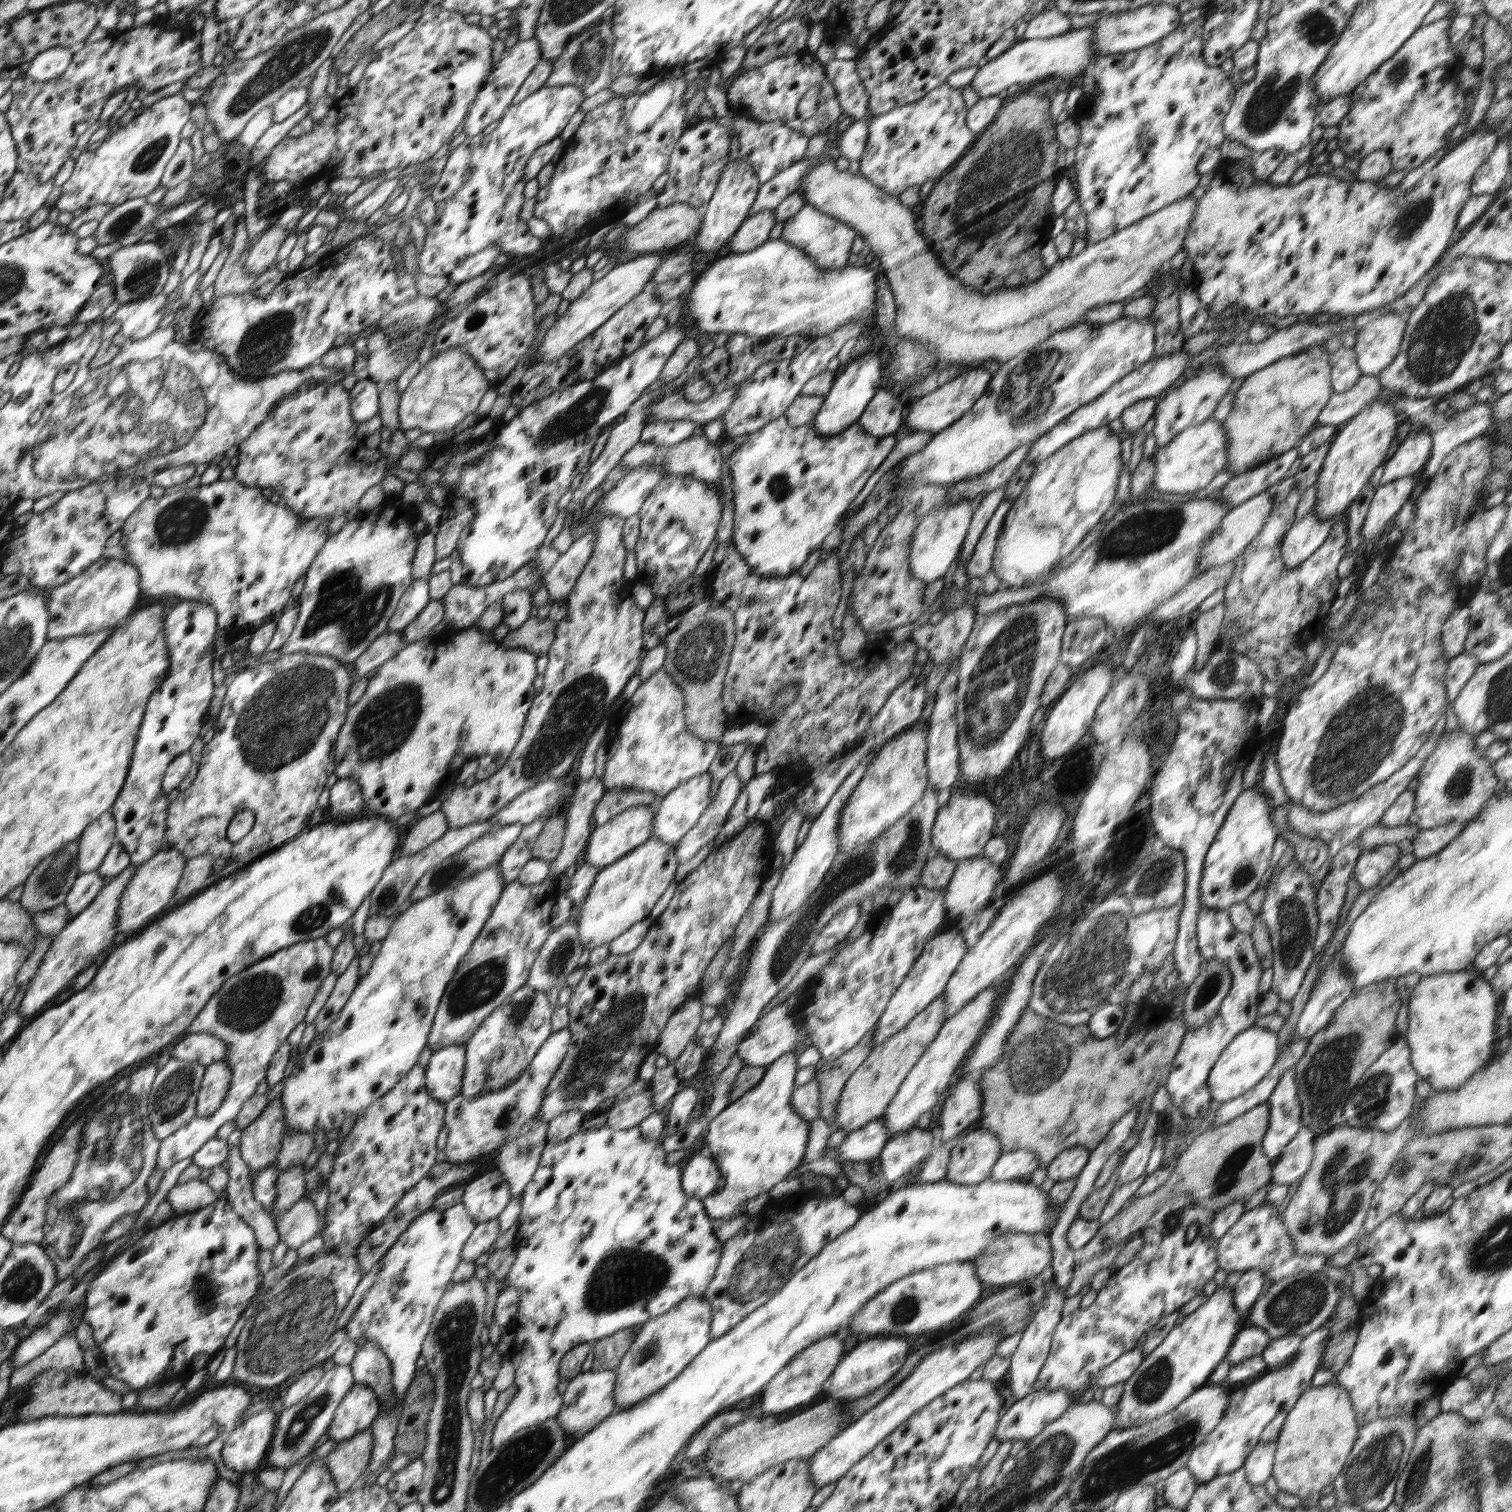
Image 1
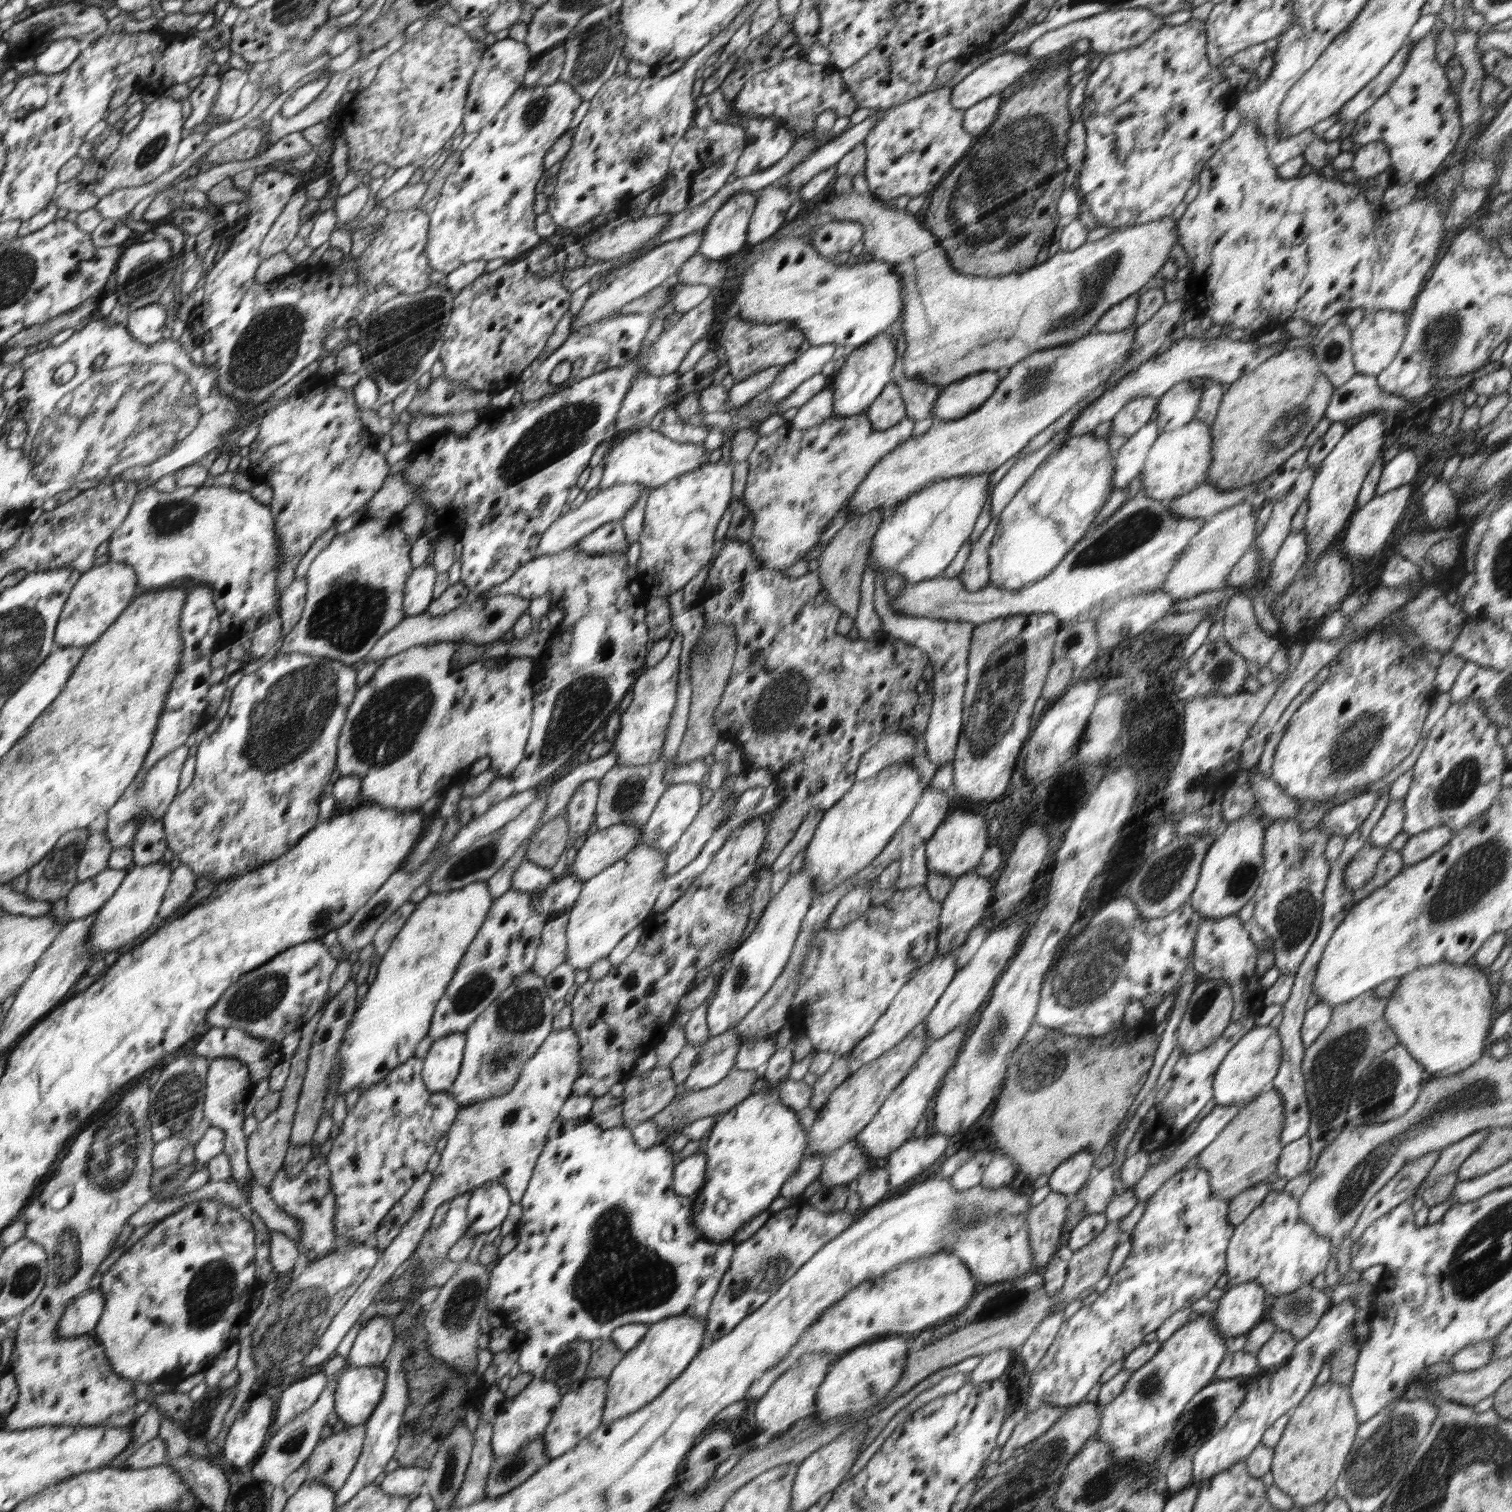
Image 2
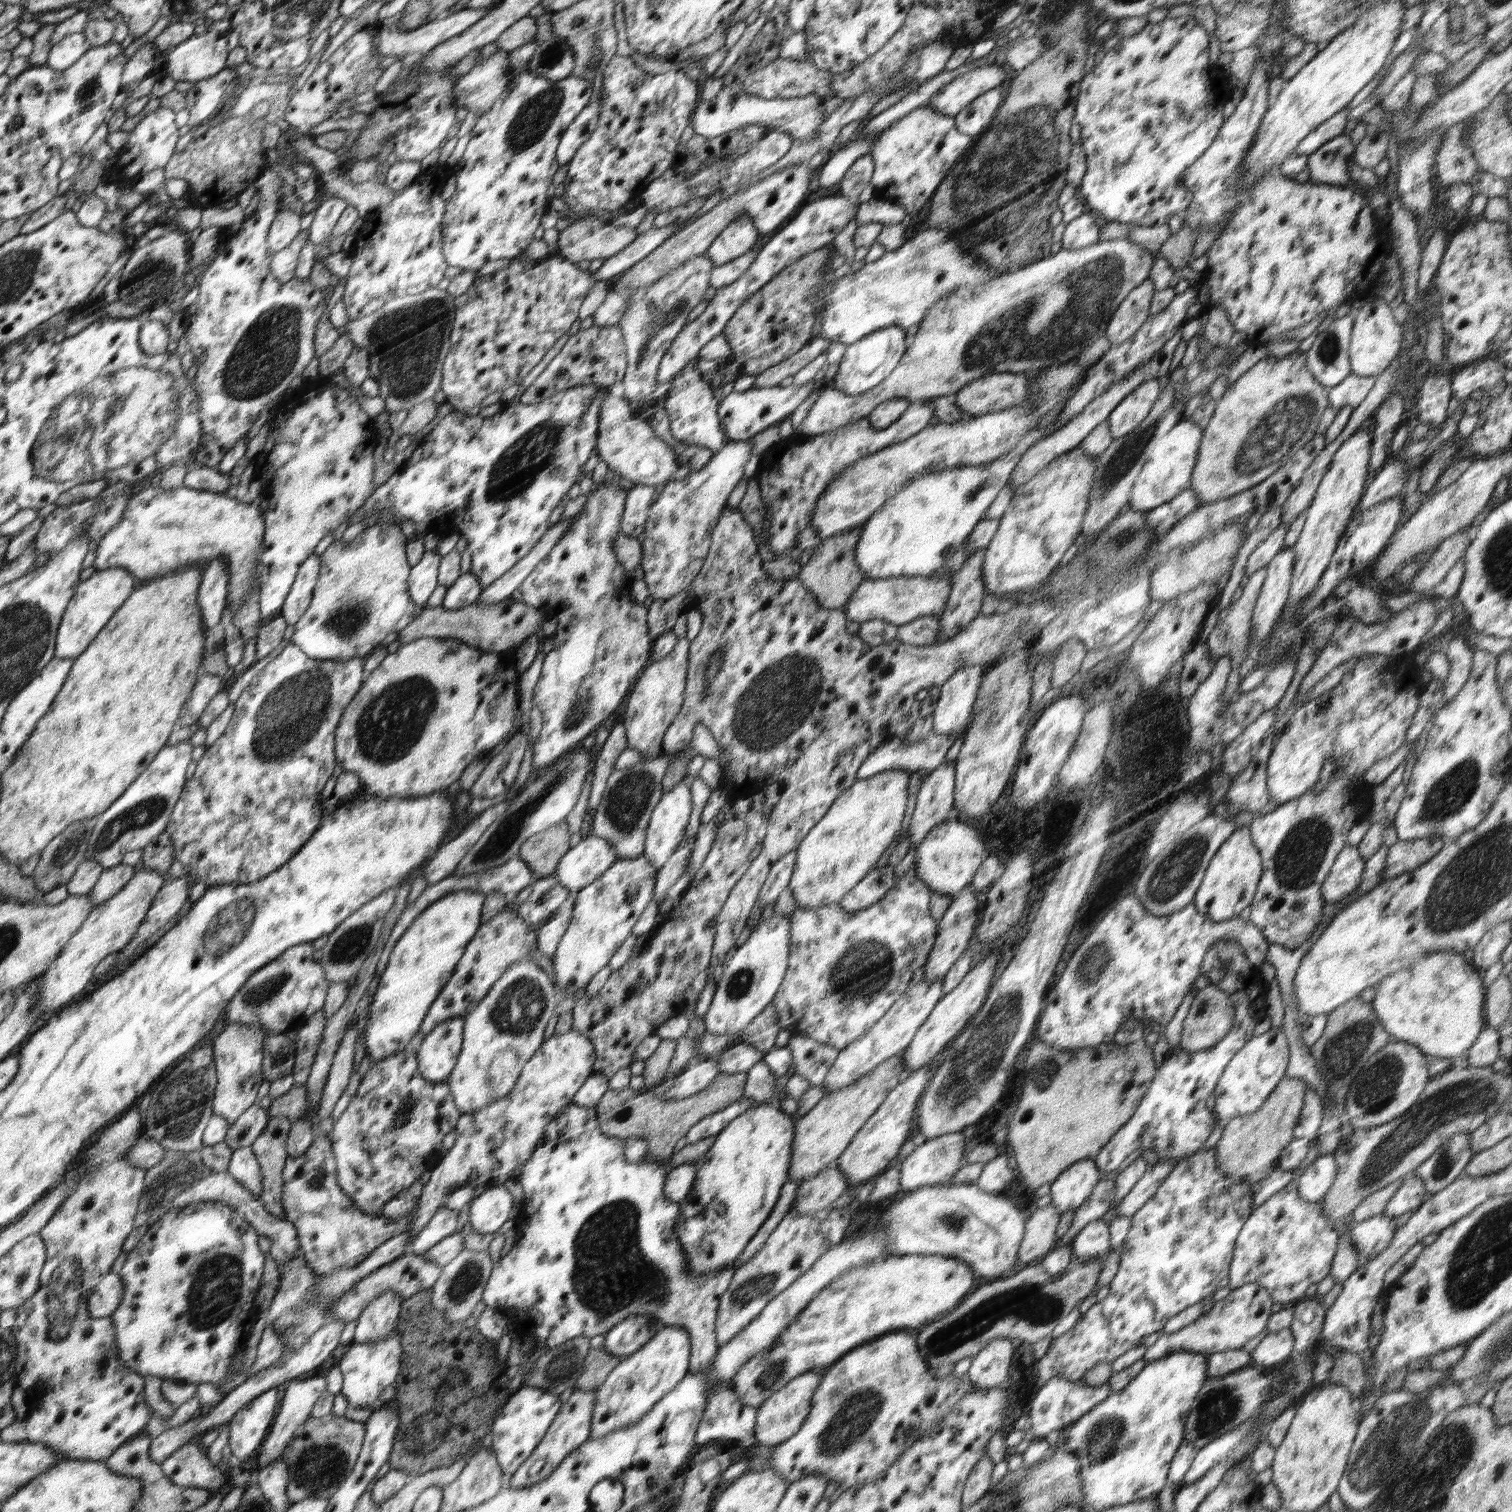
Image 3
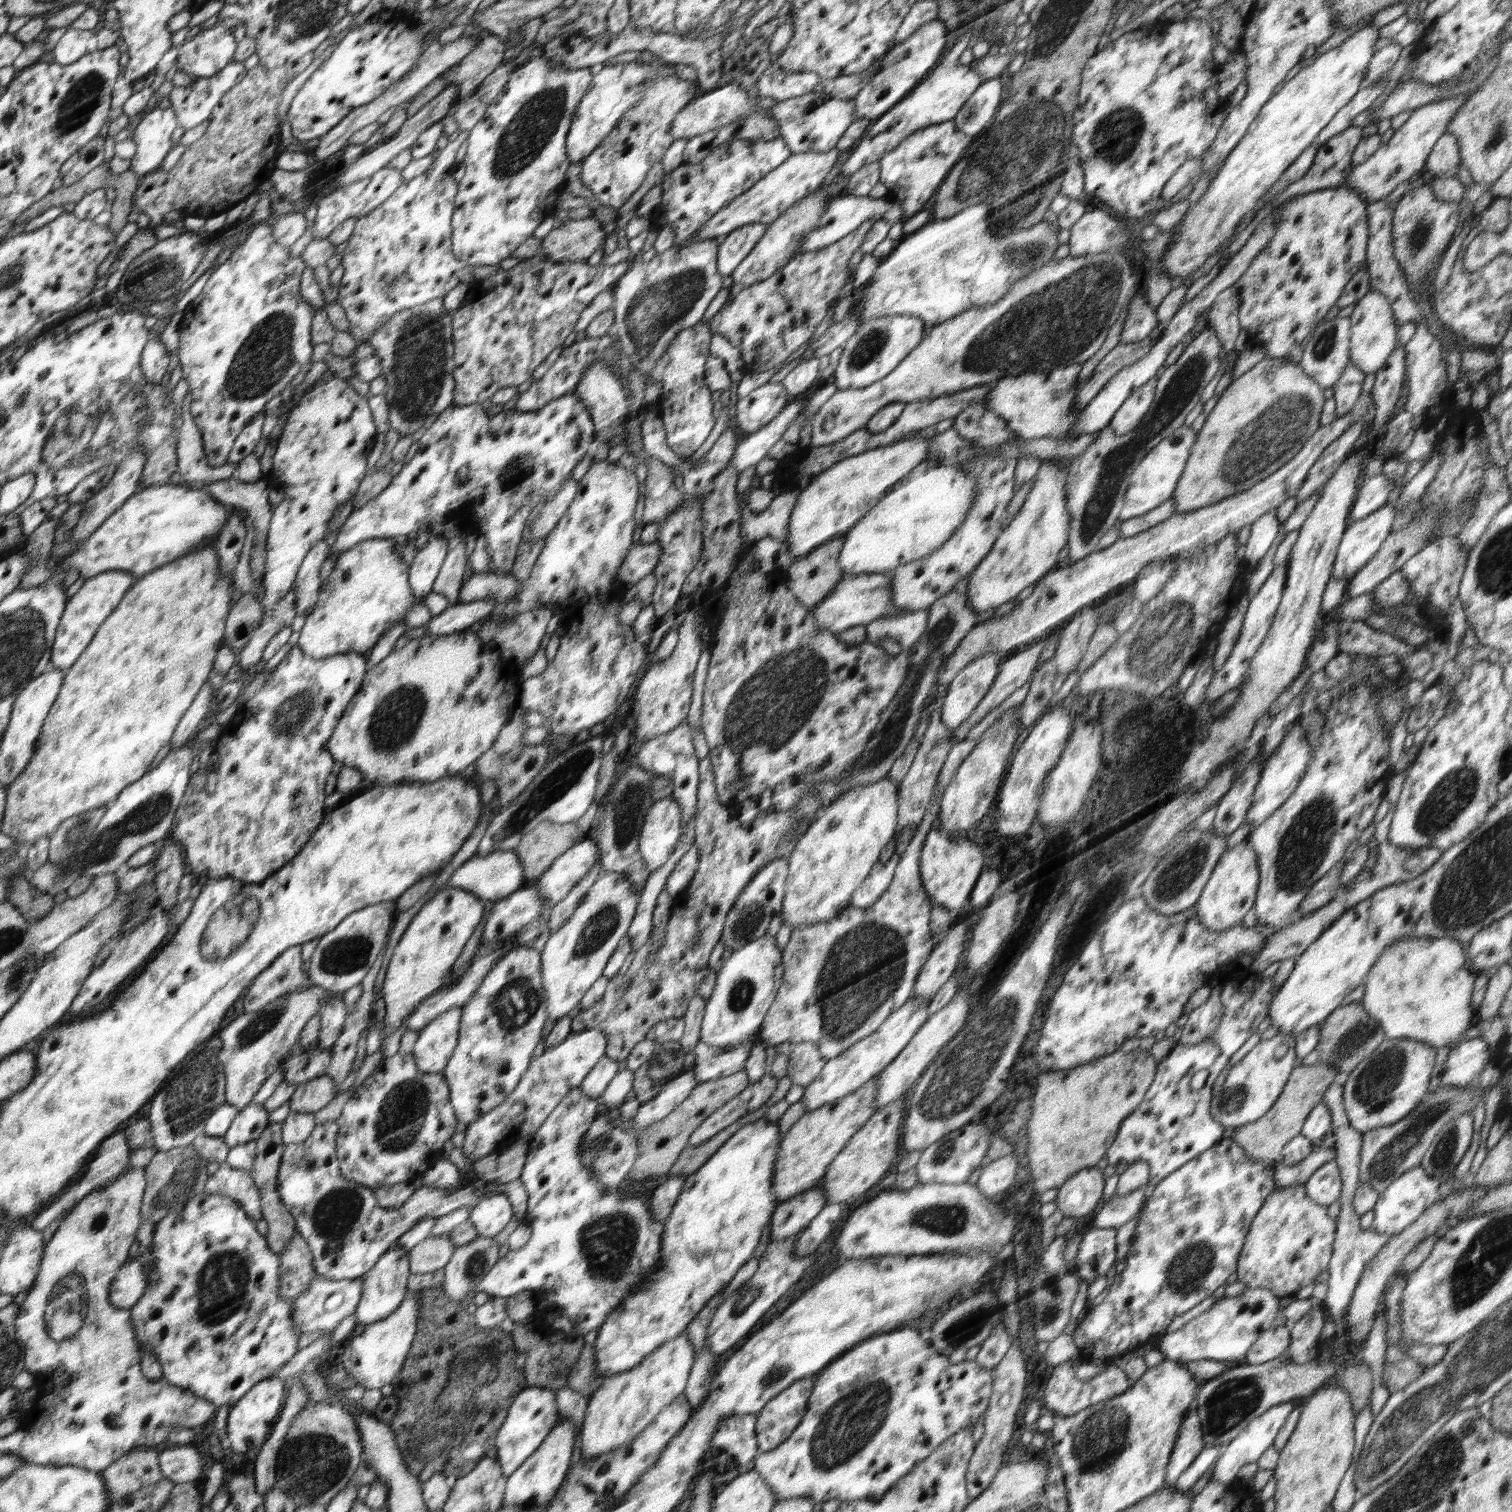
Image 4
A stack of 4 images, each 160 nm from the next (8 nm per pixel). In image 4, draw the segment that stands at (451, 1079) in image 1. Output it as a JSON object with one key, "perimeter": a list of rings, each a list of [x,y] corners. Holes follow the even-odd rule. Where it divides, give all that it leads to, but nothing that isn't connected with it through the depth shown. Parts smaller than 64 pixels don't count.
{"perimeter":[[[460,1007],[450,1008],[419,1031],[411,1053],[422,1073],[445,1070],[460,1039],[461,1015]]]}

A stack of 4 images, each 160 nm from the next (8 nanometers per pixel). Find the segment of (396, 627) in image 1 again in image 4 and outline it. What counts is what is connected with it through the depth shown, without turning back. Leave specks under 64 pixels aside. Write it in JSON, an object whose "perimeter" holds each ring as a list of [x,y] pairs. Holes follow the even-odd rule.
{"perimeter":[[[431,536],[428,543],[419,551],[410,565],[410,588],[415,598],[423,598],[433,590],[448,550],[448,539]]]}

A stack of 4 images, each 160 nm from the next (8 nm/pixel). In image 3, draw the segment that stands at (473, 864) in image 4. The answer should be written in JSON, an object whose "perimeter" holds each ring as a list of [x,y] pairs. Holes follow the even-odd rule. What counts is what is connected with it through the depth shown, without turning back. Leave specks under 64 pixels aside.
{"perimeter":[[[517,856],[512,858],[508,863],[502,864],[502,867],[498,867],[496,869],[488,869],[488,871],[484,871],[484,873],[476,873],[476,875],[468,875],[462,877],[447,876],[444,881],[438,882],[438,884],[434,884],[434,886],[427,886],[427,888],[412,902],[412,904],[407,905],[404,909],[404,912],[400,914],[398,918],[398,922],[394,928],[392,928],[392,932],[388,938],[387,943],[381,953],[381,957],[377,962],[377,972],[375,975],[378,975],[378,978],[381,977],[382,971],[385,969],[386,964],[388,964],[390,953],[394,948],[396,942],[402,937],[402,934],[408,929],[408,926],[419,916],[419,914],[428,906],[431,906],[439,900],[440,898],[444,898],[448,894],[452,892],[460,892],[460,890],[474,890],[474,892],[482,892],[488,896],[490,892],[500,892],[508,902],[512,902],[514,898],[522,891],[524,888],[530,886],[535,882],[534,876],[532,876],[532,872],[530,868]]]}

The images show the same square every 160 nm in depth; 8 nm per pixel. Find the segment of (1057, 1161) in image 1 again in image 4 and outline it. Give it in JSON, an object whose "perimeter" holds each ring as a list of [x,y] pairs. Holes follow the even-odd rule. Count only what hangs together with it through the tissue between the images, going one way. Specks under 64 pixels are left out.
{"perimeter":[[[1096,1167],[1082,1169],[1059,1186],[1056,1206],[1064,1217],[1081,1217],[1102,1205],[1104,1175]]]}

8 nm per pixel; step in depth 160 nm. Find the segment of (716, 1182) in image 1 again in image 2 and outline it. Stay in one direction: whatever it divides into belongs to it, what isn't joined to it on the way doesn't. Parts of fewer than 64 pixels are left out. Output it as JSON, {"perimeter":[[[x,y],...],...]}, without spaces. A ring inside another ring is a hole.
{"perimeter":[[[698,1152],[676,1162],[674,1192],[682,1196],[696,1195],[705,1183],[706,1167],[707,1158],[704,1152]]]}

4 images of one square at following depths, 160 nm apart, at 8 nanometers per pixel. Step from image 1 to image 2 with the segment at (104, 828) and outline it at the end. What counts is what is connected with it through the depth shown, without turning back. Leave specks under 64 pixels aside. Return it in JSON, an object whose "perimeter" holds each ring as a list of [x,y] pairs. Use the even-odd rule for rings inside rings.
{"perimeter":[[[103,830],[89,834],[85,849],[77,867],[77,882],[88,880],[107,869],[112,845]]]}

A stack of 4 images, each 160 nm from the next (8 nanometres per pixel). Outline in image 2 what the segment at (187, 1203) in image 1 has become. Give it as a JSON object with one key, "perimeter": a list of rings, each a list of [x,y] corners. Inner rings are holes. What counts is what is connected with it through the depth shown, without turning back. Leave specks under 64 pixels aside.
{"perimeter":[[[142,1076],[142,1080],[138,1081],[138,1084],[133,1084],[126,1092],[116,1092],[114,1096],[110,1096],[110,1100],[106,1100],[106,1108],[102,1108],[102,1116],[94,1116],[94,1120],[90,1120],[90,1124],[80,1132],[80,1136],[76,1136],[76,1140],[70,1144],[70,1148],[64,1154],[64,1160],[59,1160],[58,1166],[54,1167],[54,1172],[52,1172],[52,1176],[48,1180],[46,1180],[46,1184],[41,1186],[38,1194],[34,1197],[34,1200],[31,1200],[31,1203],[26,1207],[26,1210],[22,1213],[20,1219],[26,1221],[26,1228],[23,1234],[24,1238],[28,1238],[33,1240],[34,1242],[45,1245],[45,1251],[49,1253],[50,1258],[52,1258],[52,1265],[56,1268],[49,1274],[49,1278],[47,1278],[47,1283],[45,1284],[44,1290],[41,1291],[39,1298],[35,1300],[33,1306],[28,1308],[23,1314],[18,1318],[18,1328],[16,1333],[13,1334],[15,1342],[14,1349],[12,1350],[12,1354],[10,1356],[10,1362],[8,1363],[8,1371],[14,1374],[15,1382],[19,1388],[19,1398],[18,1402],[14,1406],[14,1409],[8,1414],[6,1417],[6,1429],[8,1430],[24,1430],[27,1428],[44,1426],[44,1425],[102,1425],[104,1423],[110,1423],[111,1427],[114,1428],[128,1428],[136,1422],[136,1416],[134,1416],[134,1406],[136,1406],[136,1402],[138,1402],[138,1398],[134,1396],[134,1398],[126,1398],[134,1388],[132,1388],[132,1380],[130,1382],[122,1382],[118,1376],[116,1376],[116,1380],[114,1382],[108,1382],[108,1376],[112,1374],[113,1366],[109,1364],[109,1358],[105,1354],[105,1349],[102,1347],[102,1341],[98,1336],[90,1336],[83,1335],[80,1337],[72,1337],[72,1338],[62,1338],[56,1335],[57,1324],[61,1319],[62,1313],[69,1308],[70,1305],[73,1304],[74,1299],[77,1298],[78,1295],[81,1295],[85,1292],[89,1286],[93,1285],[97,1280],[97,1268],[106,1258],[106,1255],[109,1255],[112,1251],[114,1251],[114,1243],[118,1238],[120,1232],[122,1232],[122,1228],[128,1224],[128,1220],[134,1216],[138,1211],[141,1210],[145,1204],[148,1204],[152,1200],[156,1200],[155,1194],[151,1192],[150,1183],[151,1176],[155,1171],[153,1167],[153,1161],[151,1160],[151,1152],[154,1148],[154,1141],[152,1140],[151,1130],[151,1121],[148,1118],[149,1113],[149,1095],[150,1095],[150,1083],[149,1076]],[[64,1186],[74,1186],[74,1194],[69,1200],[68,1204],[60,1210],[55,1210],[50,1207],[50,1198],[57,1190],[60,1188],[64,1188]]]}

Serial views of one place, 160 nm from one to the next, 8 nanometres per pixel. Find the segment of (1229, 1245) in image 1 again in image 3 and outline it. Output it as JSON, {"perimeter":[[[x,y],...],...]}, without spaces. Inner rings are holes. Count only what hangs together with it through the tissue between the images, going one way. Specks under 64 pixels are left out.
{"perimeter":[[[1294,1179],[1252,1210],[1245,1220],[1235,1242],[1227,1286],[1235,1289],[1248,1283],[1258,1283],[1271,1294],[1274,1303],[1292,1305],[1305,1296],[1308,1286],[1320,1282],[1331,1272],[1338,1238],[1323,1216],[1319,1201],[1300,1198]]]}

